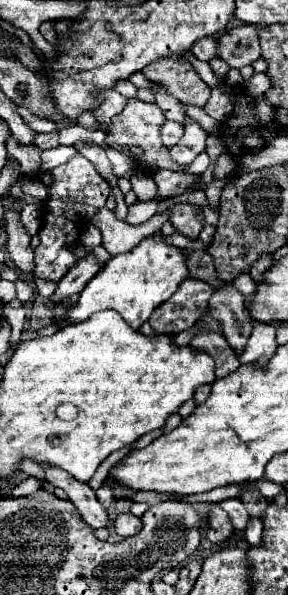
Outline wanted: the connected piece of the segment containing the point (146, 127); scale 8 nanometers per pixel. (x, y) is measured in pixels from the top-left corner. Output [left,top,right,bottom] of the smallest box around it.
[105,100,187,174]

